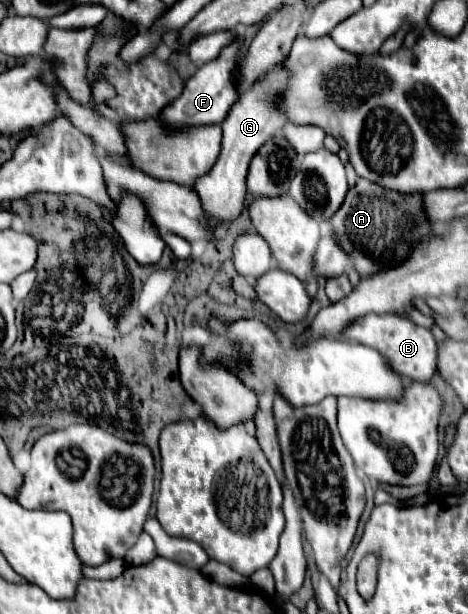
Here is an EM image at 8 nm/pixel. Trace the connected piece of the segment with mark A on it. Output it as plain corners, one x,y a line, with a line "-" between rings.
361,179
347,193
345,203
333,215
331,225
337,243
353,259
353,265
357,265
361,277
385,271
403,261
413,243
433,233
431,225
425,219
421,195
409,195
407,199
401,197
401,193
389,193
389,189
381,189
379,185
373,185
365,179

